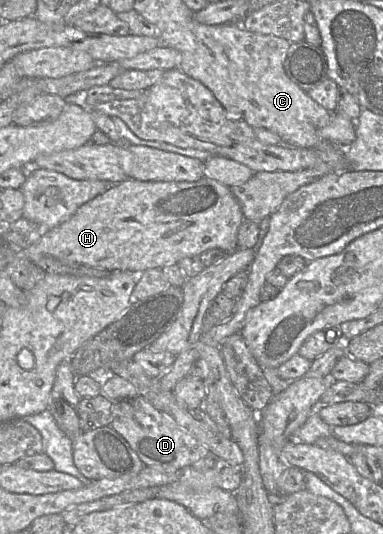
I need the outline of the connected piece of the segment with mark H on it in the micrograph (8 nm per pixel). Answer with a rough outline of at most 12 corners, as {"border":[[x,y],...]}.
{"border":[[125,179],[24,249],[140,274],[240,249],[230,187]]}

